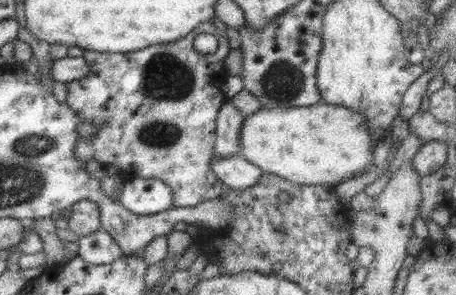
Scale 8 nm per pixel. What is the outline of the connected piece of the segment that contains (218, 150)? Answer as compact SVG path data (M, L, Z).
M226 98L216 114L214 158L223 158L238 152L238 132L244 116Z

